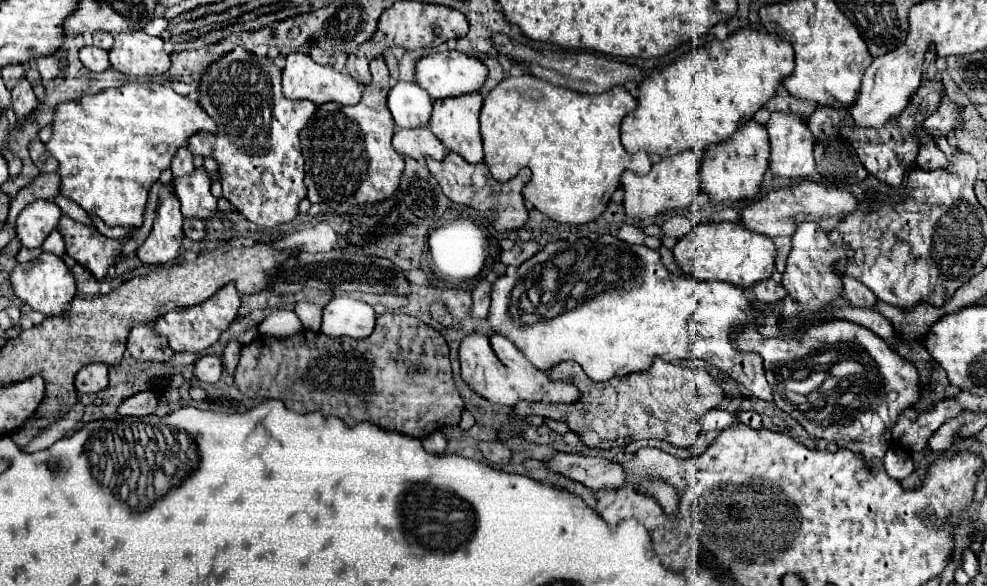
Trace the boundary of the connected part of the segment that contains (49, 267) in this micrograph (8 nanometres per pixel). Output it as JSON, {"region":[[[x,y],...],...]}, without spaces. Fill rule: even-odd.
{"region":[[[42,253],[38,259],[30,263],[18,263],[10,275],[10,281],[16,297],[46,317],[66,315],[70,311],[70,301],[76,295],[76,283],[72,271],[66,267],[66,263],[60,257],[52,253]]]}

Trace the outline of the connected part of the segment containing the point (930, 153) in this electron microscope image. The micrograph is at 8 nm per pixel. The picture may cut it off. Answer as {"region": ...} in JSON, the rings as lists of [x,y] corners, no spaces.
{"region":[[[920,137],[920,153],[918,153],[918,167],[922,169],[936,169],[936,167],[944,167],[946,165],[946,157],[944,153],[936,147],[934,137]]]}

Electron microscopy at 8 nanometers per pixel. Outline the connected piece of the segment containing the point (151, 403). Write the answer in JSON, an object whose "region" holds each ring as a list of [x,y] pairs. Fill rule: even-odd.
{"region":[[[144,391],[144,393],[138,393],[134,397],[128,397],[118,407],[118,413],[124,417],[128,417],[128,415],[144,417],[144,415],[154,415],[156,407],[158,407],[158,395],[154,391]]]}

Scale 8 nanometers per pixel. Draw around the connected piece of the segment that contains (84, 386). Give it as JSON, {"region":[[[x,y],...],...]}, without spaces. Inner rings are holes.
{"region":[[[102,363],[86,365],[76,375],[76,389],[78,393],[90,393],[96,395],[108,387],[108,367]]]}

